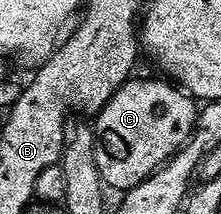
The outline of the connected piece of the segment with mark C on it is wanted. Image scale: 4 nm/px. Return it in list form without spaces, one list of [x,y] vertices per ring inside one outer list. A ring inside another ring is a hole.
[[[131,79],[122,89],[115,91],[107,107],[103,107],[103,111],[95,117],[97,125],[95,124],[93,150],[101,172],[101,180],[110,190],[128,191],[139,187],[152,173],[162,169],[189,142],[197,127],[199,105],[188,93],[168,80],[165,80],[166,82],[137,80]]]

